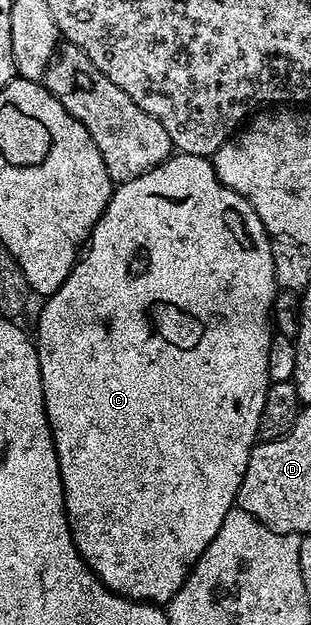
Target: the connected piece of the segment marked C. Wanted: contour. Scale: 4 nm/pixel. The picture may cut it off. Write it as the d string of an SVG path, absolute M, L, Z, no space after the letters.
M175 152L164 163L160 163L152 171L140 175L131 181L123 181L110 194L110 201L104 207L100 219L94 224L94 230L90 232L90 239L85 246L84 252L75 261L68 279L64 279L62 286L50 297L45 298L43 310L36 326L36 344L38 347L38 358L40 359L40 379L44 391L44 407L46 417L50 421L50 430L54 436L56 455L60 463L60 475L64 487L64 499L66 500L66 518L72 531L72 539L80 551L80 555L89 565L90 570L98 575L98 580L110 590L111 593L118 593L122 597L133 597L145 599L151 605L165 606L174 598L174 593L180 591L182 584L186 582L186 576L190 574L194 564L204 555L208 543L216 539L216 531L220 531L220 523L224 523L224 515L228 515L230 509L235 508L240 491L240 483L244 479L244 471L248 471L248 459L254 450L258 436L258 424L260 423L260 411L264 411L264 395L268 395L270 376L268 375L268 351L272 344L272 314L274 311L274 294L279 287L276 283L276 275L272 267L271 236L267 233L264 223L260 223L260 215L252 211L252 203L236 191L224 187L216 175L214 163L210 157L197 157L187 153Z

